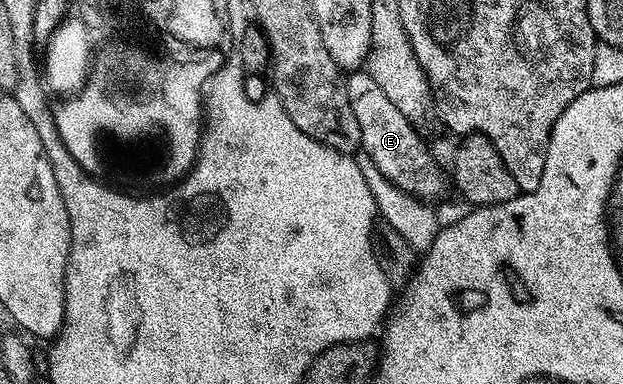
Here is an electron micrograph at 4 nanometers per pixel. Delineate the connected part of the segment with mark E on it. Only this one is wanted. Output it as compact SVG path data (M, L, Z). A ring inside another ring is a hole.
M353 72L346 77L345 87L353 99L355 120L359 120L361 133L361 150L371 156L375 165L393 185L397 185L403 192L411 193L424 200L433 200L445 190L447 178L441 175L435 159L429 155L423 139L417 135L414 123L391 99L375 84L375 80L367 72Z

